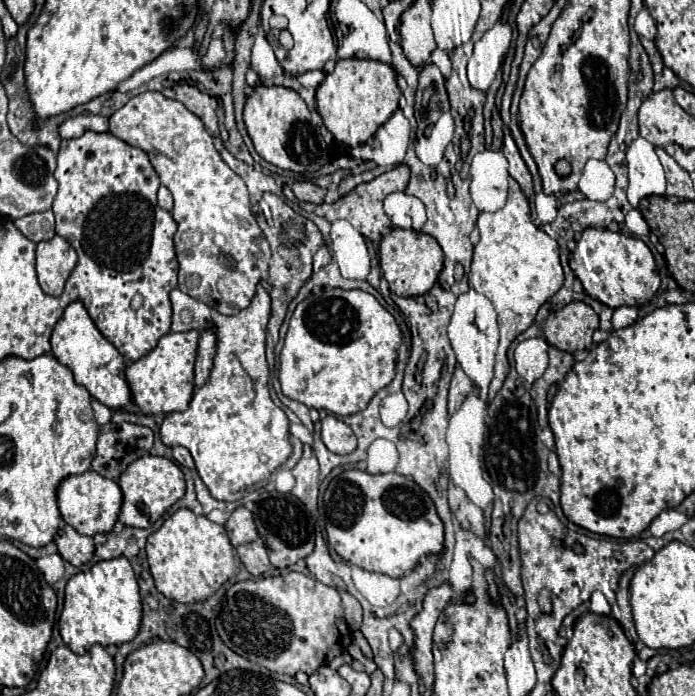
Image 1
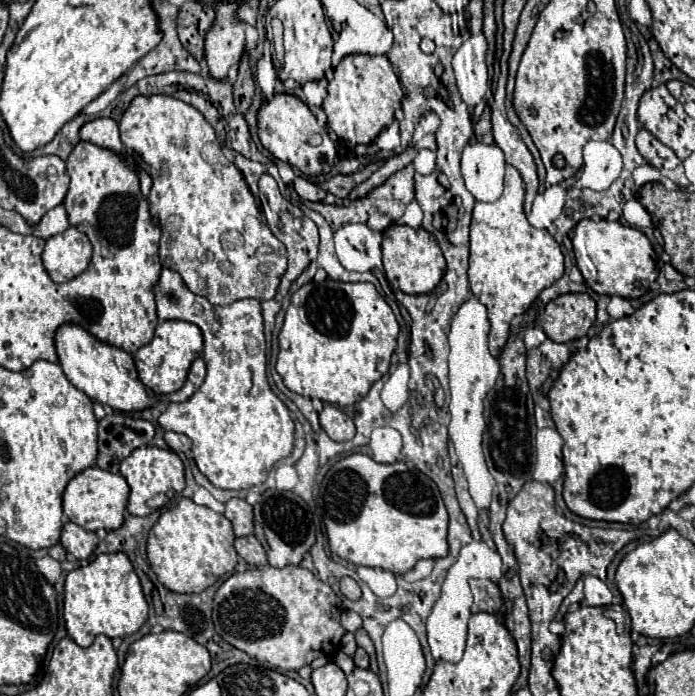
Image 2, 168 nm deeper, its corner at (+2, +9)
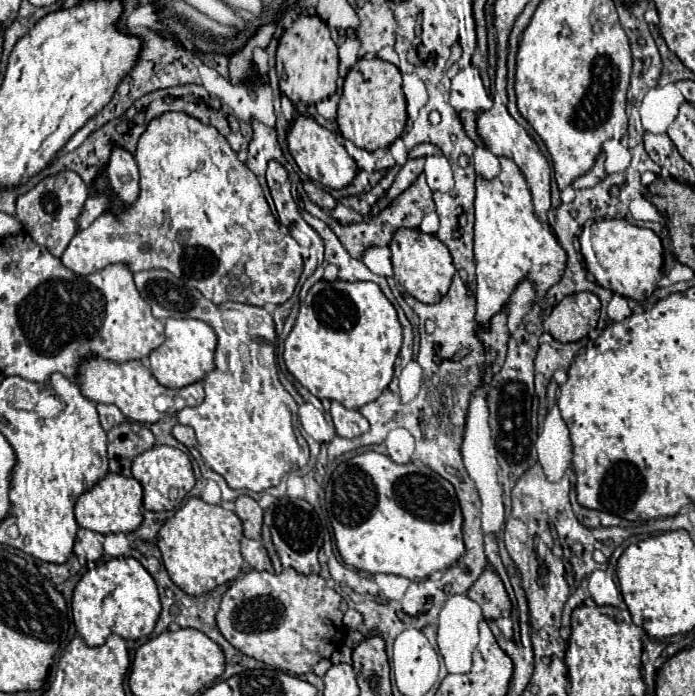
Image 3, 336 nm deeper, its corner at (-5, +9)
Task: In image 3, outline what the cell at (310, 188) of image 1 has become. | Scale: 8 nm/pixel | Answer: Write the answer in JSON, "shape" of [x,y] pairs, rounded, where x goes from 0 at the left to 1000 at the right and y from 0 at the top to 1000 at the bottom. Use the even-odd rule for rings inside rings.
{"shape":[[[443,260],[443,263],[437,263],[437,274],[443,277],[443,283],[446,283],[446,289],[452,289],[460,300],[481,300],[483,297],[483,286],[472,277],[472,272],[466,272],[466,269],[458,269],[455,263],[449,263],[449,260]]]}

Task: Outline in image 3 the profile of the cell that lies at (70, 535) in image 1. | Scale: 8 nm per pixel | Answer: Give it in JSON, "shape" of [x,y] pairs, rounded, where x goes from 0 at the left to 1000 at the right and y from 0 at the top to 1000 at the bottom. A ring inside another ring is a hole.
{"shape":[[[115,760],[112,772],[109,772],[109,783],[106,783],[106,797],[124,803],[124,806],[138,806],[147,800],[150,789],[150,769],[135,766],[129,760]]]}

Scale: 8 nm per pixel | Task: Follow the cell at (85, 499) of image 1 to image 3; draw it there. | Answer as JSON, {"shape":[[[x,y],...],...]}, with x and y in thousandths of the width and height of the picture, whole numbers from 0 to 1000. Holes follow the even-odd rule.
{"shape":[[[155,680],[144,694],[124,705],[109,723],[112,754],[147,769],[190,766],[204,751],[204,697],[193,685]]]}

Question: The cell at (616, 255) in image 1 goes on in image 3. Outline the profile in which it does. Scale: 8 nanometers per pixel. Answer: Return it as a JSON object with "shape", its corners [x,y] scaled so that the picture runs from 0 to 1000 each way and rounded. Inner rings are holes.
{"shape":[[[866,315],[866,318],[852,318],[849,323],[837,326],[837,335],[832,341],[837,352],[837,369],[846,392],[855,395],[858,407],[866,409],[869,415],[878,415],[895,427],[906,427],[912,432],[927,432],[938,424],[944,415],[954,388],[954,353],[950,349],[950,341],[929,326],[918,326],[904,320],[901,315]]]}

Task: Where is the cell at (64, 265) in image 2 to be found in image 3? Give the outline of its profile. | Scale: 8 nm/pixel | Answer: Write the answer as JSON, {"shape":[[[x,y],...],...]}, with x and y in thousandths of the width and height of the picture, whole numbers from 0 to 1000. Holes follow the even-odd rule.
{"shape":[[[236,162],[233,168],[224,168],[216,174],[210,191],[201,197],[199,211],[196,211],[196,237],[201,243],[201,277],[199,286],[178,297],[170,306],[150,306],[147,312],[141,312],[127,329],[118,329],[115,335],[109,335],[109,341],[101,346],[98,358],[89,366],[89,378],[104,386],[112,395],[127,395],[127,392],[138,392],[144,386],[150,386],[153,381],[161,378],[178,378],[184,381],[184,386],[190,389],[210,389],[210,386],[239,386],[245,389],[250,398],[271,404],[271,409],[282,412],[296,430],[302,430],[305,435],[322,435],[322,432],[340,432],[340,435],[357,435],[357,438],[368,438],[368,441],[380,441],[383,435],[394,435],[394,438],[406,438],[412,435],[420,421],[423,412],[432,401],[435,392],[435,366],[432,366],[432,352],[426,352],[426,346],[412,338],[412,332],[397,320],[397,312],[391,309],[380,274],[374,272],[374,263],[368,260],[368,251],[340,226],[340,220],[334,217],[334,211],[328,208],[328,203],[305,182],[305,180],[291,180],[288,174],[282,174],[279,168],[271,168],[268,162]]]}

